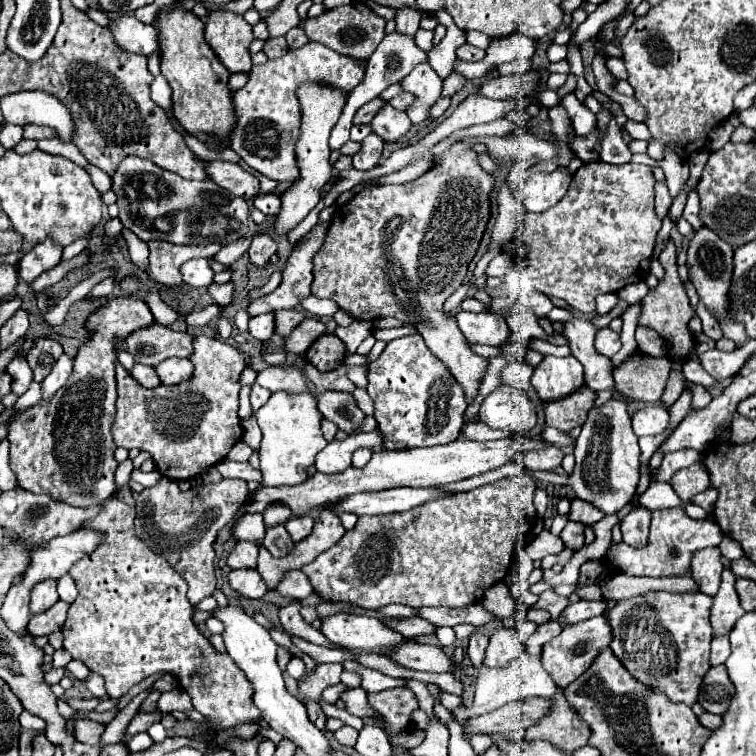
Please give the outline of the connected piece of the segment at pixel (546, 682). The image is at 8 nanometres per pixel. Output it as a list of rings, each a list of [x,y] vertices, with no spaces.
[[[521,653],[513,665],[509,665],[507,669],[487,669],[487,667],[481,667],[479,671],[479,677],[477,677],[477,691],[475,691],[475,699],[473,699],[473,705],[471,707],[461,706],[456,708],[451,715],[455,721],[465,721],[469,717],[477,717],[477,715],[483,715],[483,713],[489,713],[497,707],[503,707],[511,701],[519,701],[519,699],[527,699],[527,697],[533,697],[533,695],[539,695],[539,697],[551,697],[555,693],[557,685],[551,681],[551,675],[543,669],[541,665],[541,657],[535,655],[527,655],[527,653]]]

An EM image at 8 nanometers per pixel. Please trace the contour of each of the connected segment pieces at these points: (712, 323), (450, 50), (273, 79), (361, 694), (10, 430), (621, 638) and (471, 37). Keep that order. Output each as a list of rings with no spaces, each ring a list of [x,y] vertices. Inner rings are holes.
[[[701,301],[697,303],[697,315],[699,315],[699,319],[703,321],[703,335],[711,337],[713,341],[717,341],[717,339],[723,337],[721,325],[717,325],[717,319],[713,319],[713,317],[707,313],[707,309],[705,309],[705,305],[703,305]]]
[[[437,11],[435,17],[437,17],[437,21],[441,25],[447,27],[447,35],[445,35],[445,39],[437,47],[433,47],[429,51],[429,65],[435,69],[435,73],[441,79],[447,79],[451,75],[451,71],[453,71],[453,61],[455,61],[457,47],[461,43],[465,43],[465,33],[459,27],[453,25],[453,19],[451,19],[449,13]]]
[[[315,41],[301,49],[287,51],[279,59],[269,59],[265,65],[253,67],[249,83],[233,93],[237,127],[231,135],[231,149],[261,175],[277,183],[293,183],[299,177],[299,169],[295,165],[295,141],[299,137],[301,123],[295,89],[305,81],[323,81],[343,91],[351,91],[363,81],[363,73],[365,69],[359,67],[357,59],[343,57]]]
[[[361,687],[345,691],[345,693],[341,695],[341,699],[347,703],[347,711],[349,711],[351,715],[359,717],[359,719],[365,719],[365,717],[377,719],[377,717],[379,717],[379,713],[369,705],[367,693],[365,693]]]
[[[127,295],[127,297],[115,297],[111,299],[109,303],[105,303],[103,307],[99,307],[95,313],[91,313],[85,321],[85,329],[89,329],[89,341],[85,345],[79,347],[77,355],[75,355],[75,367],[73,367],[73,373],[69,377],[69,381],[55,393],[55,397],[51,397],[49,401],[41,401],[29,409],[25,409],[23,413],[17,413],[13,417],[13,421],[7,425],[7,439],[11,443],[9,447],[9,463],[11,463],[11,469],[17,477],[17,485],[23,487],[25,491],[31,491],[31,493],[45,493],[45,495],[51,495],[55,501],[61,501],[61,503],[67,503],[67,505],[73,505],[73,507],[91,507],[91,505],[101,505],[103,501],[107,501],[109,497],[115,495],[117,491],[117,485],[115,485],[115,469],[117,469],[117,461],[113,457],[117,445],[113,443],[113,435],[111,435],[111,425],[115,421],[115,399],[117,399],[117,389],[115,389],[115,363],[117,363],[117,345],[119,341],[123,341],[131,331],[135,329],[141,329],[141,327],[147,327],[153,323],[153,315],[147,307],[145,301],[133,297],[133,295]]]
[[[649,591],[645,595],[621,599],[609,611],[605,611],[613,633],[609,647],[635,679],[651,685],[651,689],[663,691],[675,703],[693,705],[699,693],[699,681],[711,667],[711,605],[713,599],[701,591]]]
[[[467,31],[467,43],[475,45],[475,47],[481,47],[481,49],[487,49],[491,39],[479,31]]]

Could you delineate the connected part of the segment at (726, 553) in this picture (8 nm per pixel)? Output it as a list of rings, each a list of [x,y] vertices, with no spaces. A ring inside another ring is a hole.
[[[723,537],[723,541],[719,543],[719,549],[721,549],[723,557],[727,557],[727,559],[743,557],[743,549],[739,549],[739,545],[735,545],[735,541],[731,541],[727,537]]]

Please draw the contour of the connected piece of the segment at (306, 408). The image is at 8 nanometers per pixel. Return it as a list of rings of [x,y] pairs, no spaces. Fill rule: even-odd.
[[[283,391],[273,393],[271,399],[259,411],[255,411],[255,415],[263,433],[259,449],[259,467],[263,479],[261,482],[248,482],[249,490],[253,492],[259,487],[303,483],[309,477],[307,469],[315,463],[315,455],[327,445],[321,433],[323,415],[315,405],[313,393],[299,393],[299,395],[289,395]]]

